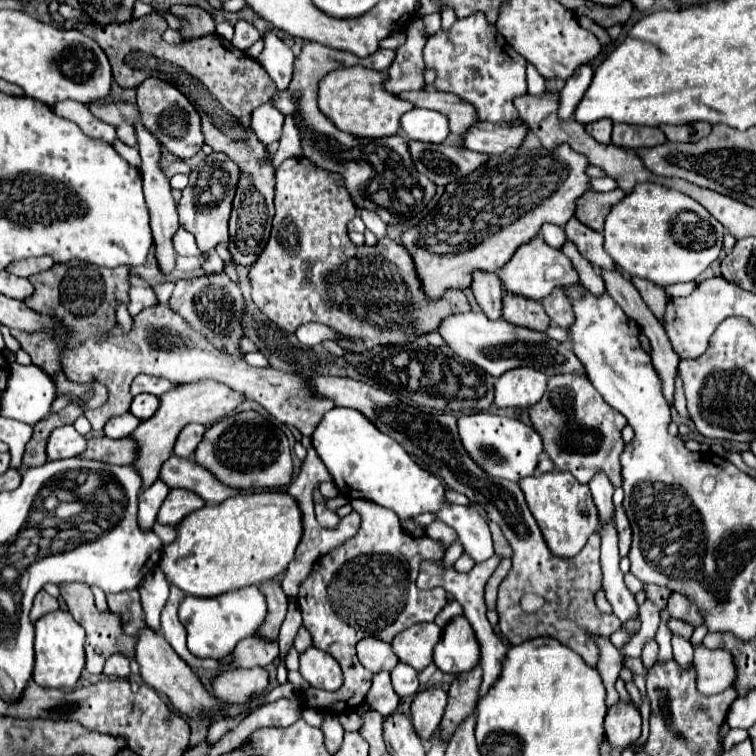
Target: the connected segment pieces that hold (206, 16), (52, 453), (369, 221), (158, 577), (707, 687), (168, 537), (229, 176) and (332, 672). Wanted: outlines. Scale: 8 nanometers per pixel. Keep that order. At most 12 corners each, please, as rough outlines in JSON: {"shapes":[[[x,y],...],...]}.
{"shapes":[[[191,5],[171,6],[187,20],[179,30],[185,40],[215,32],[211,14]],[[73,428],[53,430],[49,460],[73,458],[87,450],[87,440]],[[361,210],[359,216],[377,238],[385,236],[385,224],[375,212]],[[151,572],[139,586],[147,628],[159,632],[159,614],[169,596],[169,584]],[[693,650],[699,692],[719,694],[735,682],[727,650]],[[155,524],[157,536],[165,546],[175,540],[175,526]],[[213,152],[191,172],[179,224],[209,252],[229,242],[239,168]],[[311,646],[299,656],[301,676],[313,688],[341,688],[331,654]]]}

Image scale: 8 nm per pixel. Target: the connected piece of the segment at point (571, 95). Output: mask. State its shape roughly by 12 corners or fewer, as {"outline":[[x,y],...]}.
{"outline":[[579,66],[561,90],[559,118],[569,120],[591,84],[593,70]]}

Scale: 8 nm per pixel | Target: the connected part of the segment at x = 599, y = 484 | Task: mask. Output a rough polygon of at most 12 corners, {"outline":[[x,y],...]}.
{"outline":[[605,474],[589,482],[599,524],[613,518],[613,484]]}

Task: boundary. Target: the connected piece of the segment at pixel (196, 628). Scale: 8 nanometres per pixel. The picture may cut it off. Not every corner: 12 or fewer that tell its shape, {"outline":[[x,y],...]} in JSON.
{"outline":[[259,586],[187,596],[179,620],[197,658],[221,660],[267,614]]}

